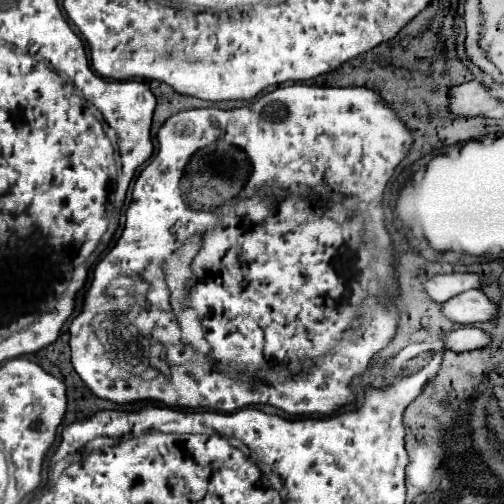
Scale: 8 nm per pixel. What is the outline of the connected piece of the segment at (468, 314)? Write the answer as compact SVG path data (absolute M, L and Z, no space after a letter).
M470 290L446 300L440 310L454 324L478 324L492 320L498 312L498 306L490 302L480 290Z

